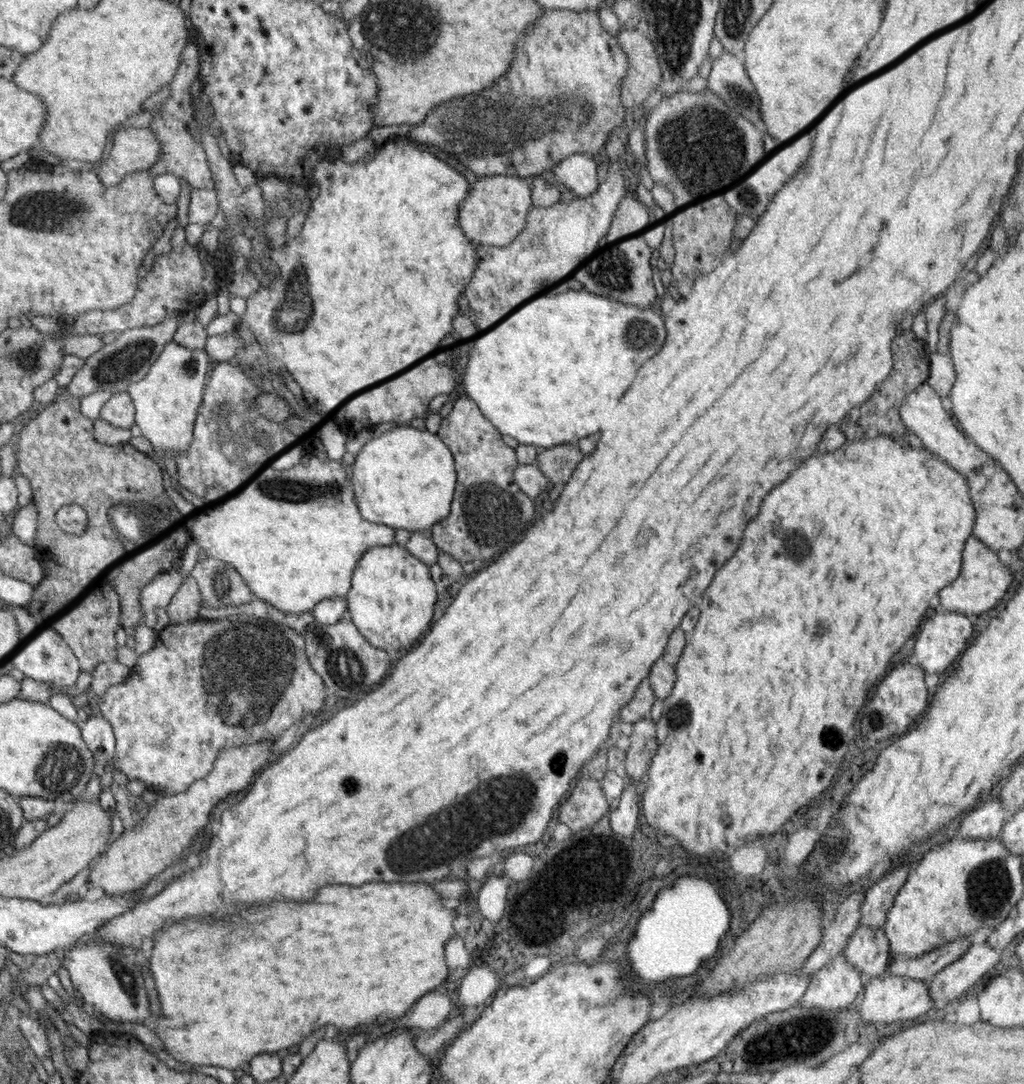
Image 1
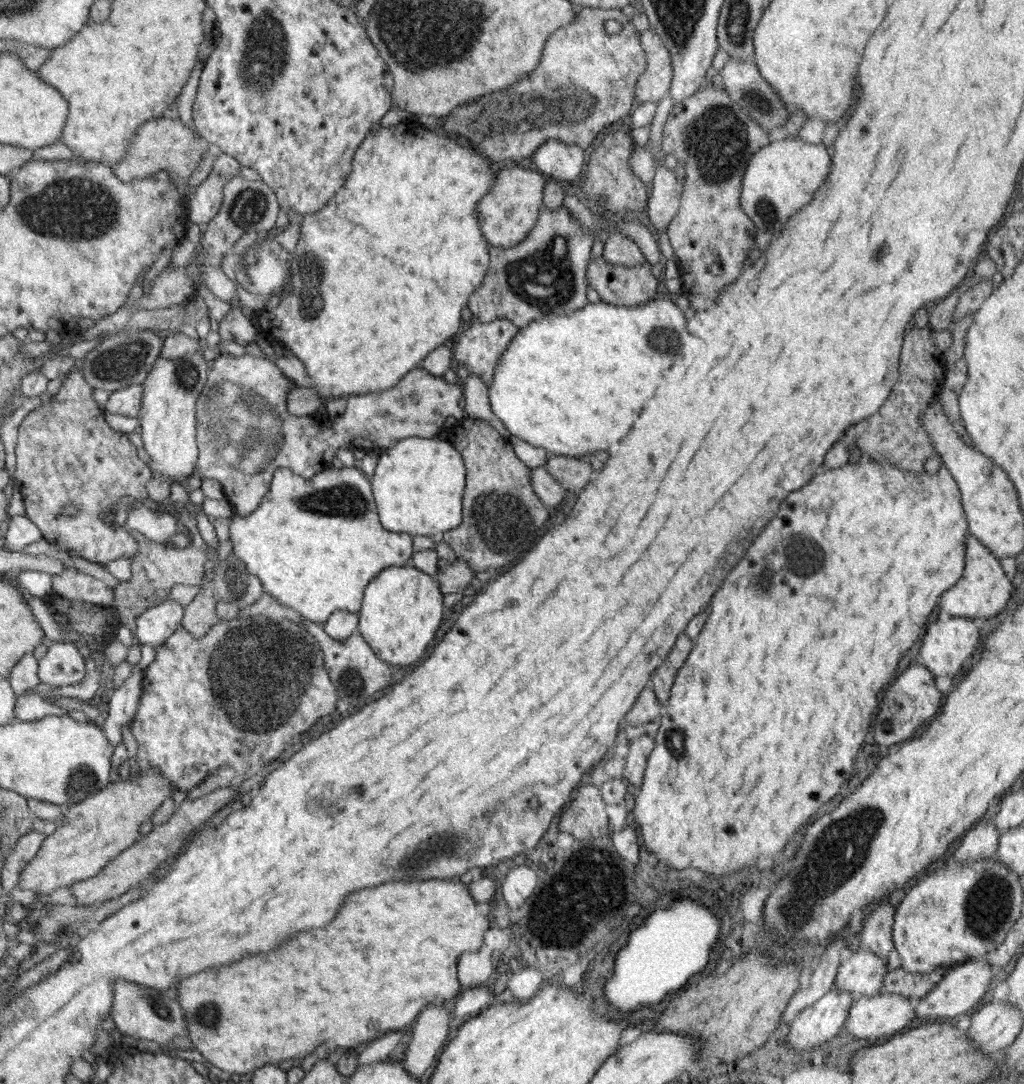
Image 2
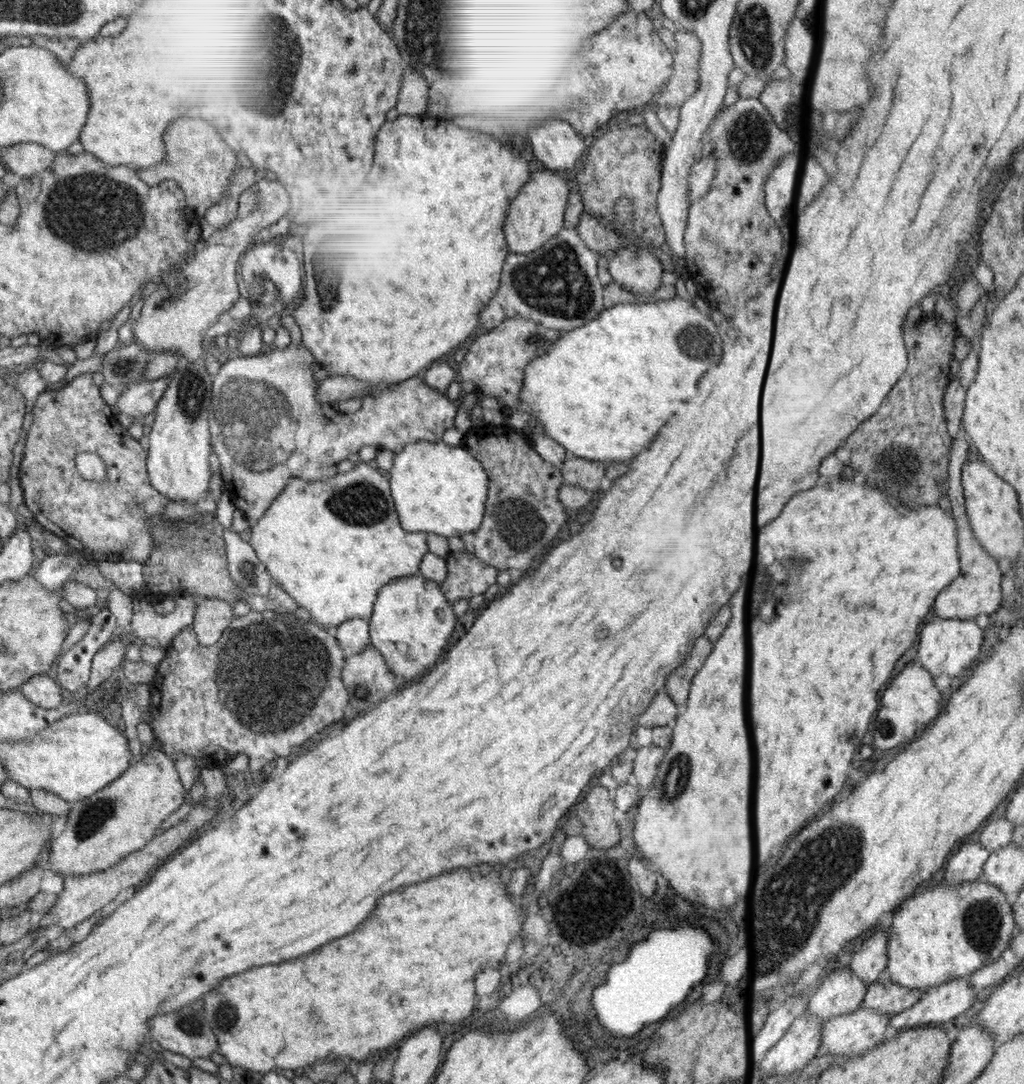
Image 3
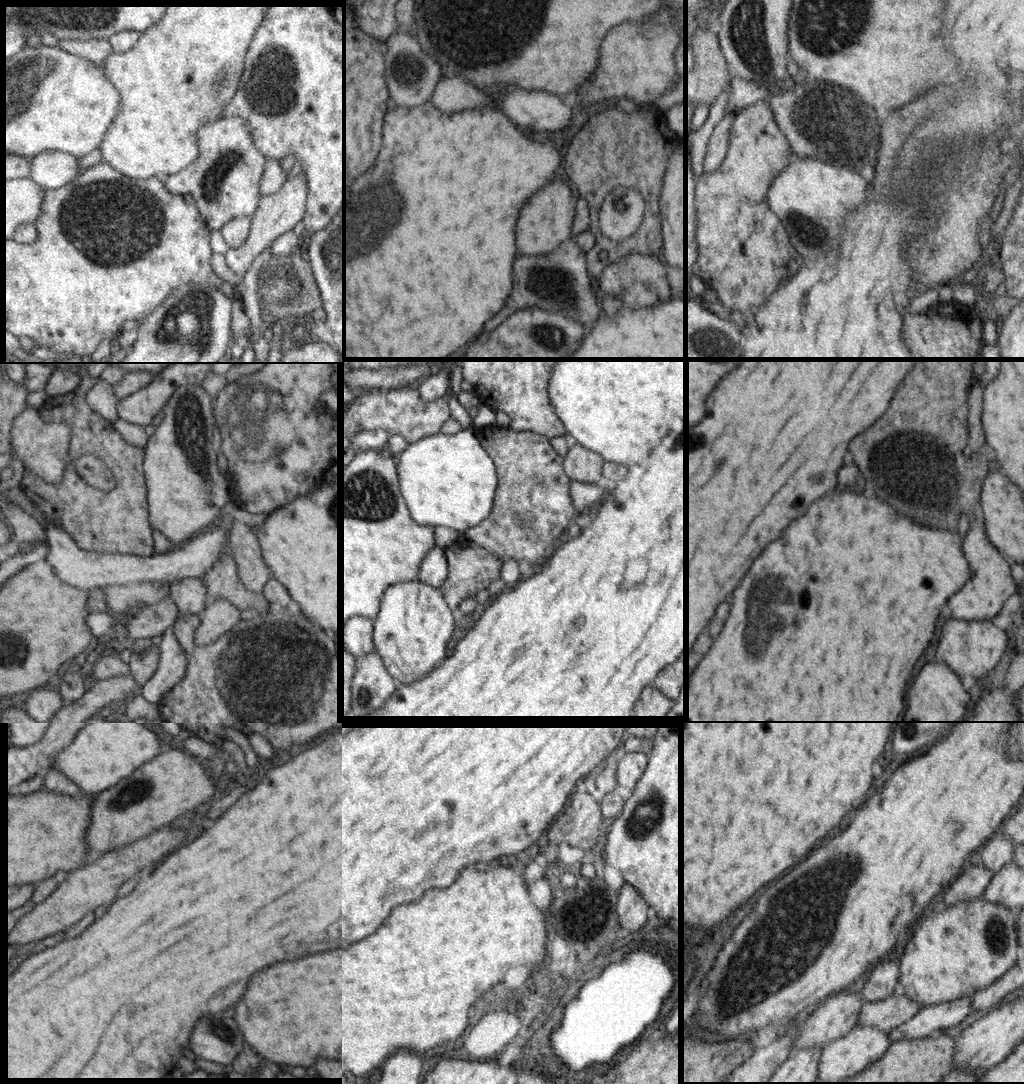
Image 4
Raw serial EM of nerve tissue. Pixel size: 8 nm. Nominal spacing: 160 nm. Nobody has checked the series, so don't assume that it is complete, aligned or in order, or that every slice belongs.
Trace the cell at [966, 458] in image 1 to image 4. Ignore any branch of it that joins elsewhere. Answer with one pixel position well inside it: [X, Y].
[1009, 527]

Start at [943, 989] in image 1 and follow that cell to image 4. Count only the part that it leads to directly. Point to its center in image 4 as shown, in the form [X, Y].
[938, 1018]

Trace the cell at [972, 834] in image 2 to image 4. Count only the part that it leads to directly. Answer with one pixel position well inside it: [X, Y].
[972, 884]

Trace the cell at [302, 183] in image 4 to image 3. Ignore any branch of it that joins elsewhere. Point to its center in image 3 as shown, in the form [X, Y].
[173, 320]

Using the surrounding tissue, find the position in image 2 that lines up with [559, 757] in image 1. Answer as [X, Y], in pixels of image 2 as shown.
[561, 760]

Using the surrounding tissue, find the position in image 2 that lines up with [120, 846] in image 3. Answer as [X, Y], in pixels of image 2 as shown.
[118, 846]

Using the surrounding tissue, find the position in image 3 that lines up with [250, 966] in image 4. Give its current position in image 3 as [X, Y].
[245, 973]

